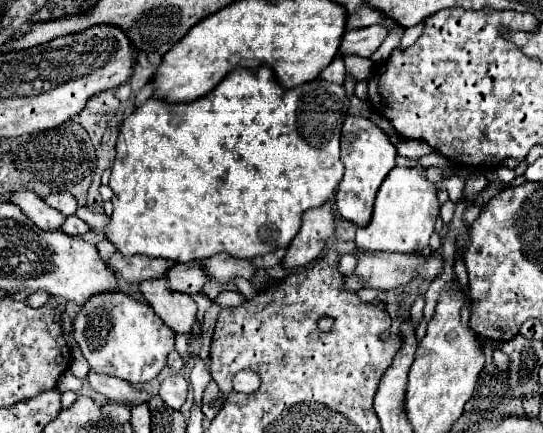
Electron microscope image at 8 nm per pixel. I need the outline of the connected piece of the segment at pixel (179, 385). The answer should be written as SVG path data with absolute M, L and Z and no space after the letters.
M173 375L173 377L167 377L163 383L161 383L161 399L173 407L173 409L181 409L181 405L185 403L185 397L187 397L187 381L181 377L181 375Z

